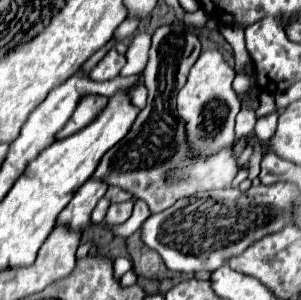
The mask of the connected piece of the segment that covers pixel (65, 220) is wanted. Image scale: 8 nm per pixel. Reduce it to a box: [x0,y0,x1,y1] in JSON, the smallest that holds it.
[57,180,107,230]

